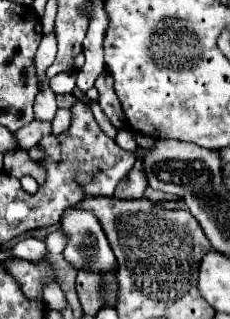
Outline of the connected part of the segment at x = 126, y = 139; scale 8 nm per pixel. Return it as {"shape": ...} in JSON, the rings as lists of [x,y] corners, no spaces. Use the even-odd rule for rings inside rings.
{"shape":[[[120,129],[120,131],[118,131],[118,135],[116,135],[116,143],[118,143],[122,149],[126,149],[126,151],[132,151],[132,153],[138,151],[136,139],[134,139],[132,131],[128,131],[128,129]]]}

